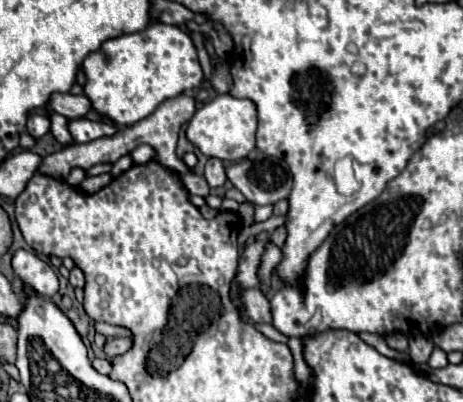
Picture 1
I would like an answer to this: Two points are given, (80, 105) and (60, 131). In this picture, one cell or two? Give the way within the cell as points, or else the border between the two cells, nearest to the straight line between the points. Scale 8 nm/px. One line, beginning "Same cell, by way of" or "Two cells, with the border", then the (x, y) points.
Two cells, with the border (49, 114), (61, 114), (69, 120)

